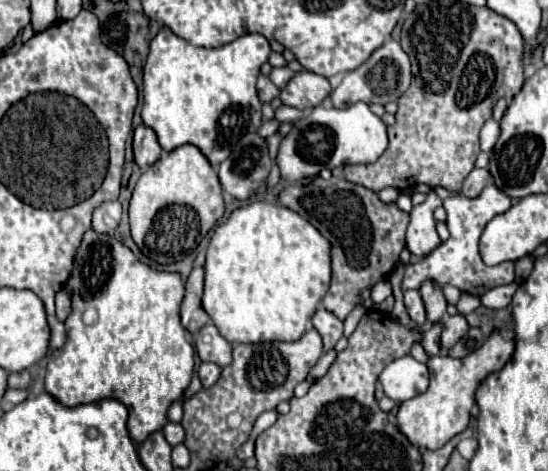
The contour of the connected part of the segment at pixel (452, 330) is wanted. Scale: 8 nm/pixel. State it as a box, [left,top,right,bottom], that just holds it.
[442,315,470,353]

